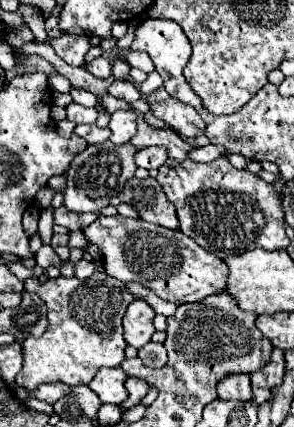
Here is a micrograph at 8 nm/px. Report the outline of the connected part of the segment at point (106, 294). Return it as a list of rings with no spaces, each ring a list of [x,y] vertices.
[[[95,272],[87,280],[59,276],[59,278],[47,280],[45,284],[39,284],[37,278],[32,277],[24,281],[24,290],[35,292],[47,304],[49,326],[41,338],[27,338],[23,342],[23,370],[17,374],[19,386],[37,390],[37,386],[49,384],[49,382],[63,382],[69,386],[89,384],[99,368],[103,366],[115,368],[125,360],[125,340],[123,340],[121,320],[125,316],[129,302],[135,300],[135,296],[131,296],[125,290],[125,284],[121,280],[111,278],[109,274],[101,274],[101,272]]]

